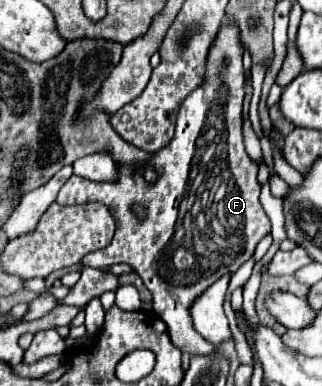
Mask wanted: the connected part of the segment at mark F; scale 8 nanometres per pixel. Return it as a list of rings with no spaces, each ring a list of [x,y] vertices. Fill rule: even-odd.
[[[226,21],[206,57],[206,75],[202,85],[198,85],[182,103],[176,131],[170,145],[152,153],[154,169],[158,169],[158,181],[154,185],[146,185],[138,171],[122,169],[116,165],[114,181],[90,181],[86,177],[72,175],[66,185],[60,189],[56,203],[58,205],[82,205],[82,203],[102,203],[108,207],[114,217],[116,231],[106,249],[88,253],[82,259],[84,267],[106,269],[112,263],[128,263],[144,281],[148,291],[152,293],[154,313],[162,317],[168,327],[170,339],[178,345],[180,351],[188,355],[210,355],[216,353],[216,347],[208,343],[192,323],[190,307],[192,303],[222,275],[236,273],[244,261],[254,255],[258,241],[270,231],[268,215],[260,205],[260,183],[258,183],[258,163],[248,157],[242,141],[242,99],[244,99],[244,67],[242,67],[242,43],[240,29],[236,23]],[[134,205],[144,209],[144,217],[134,213]]]

